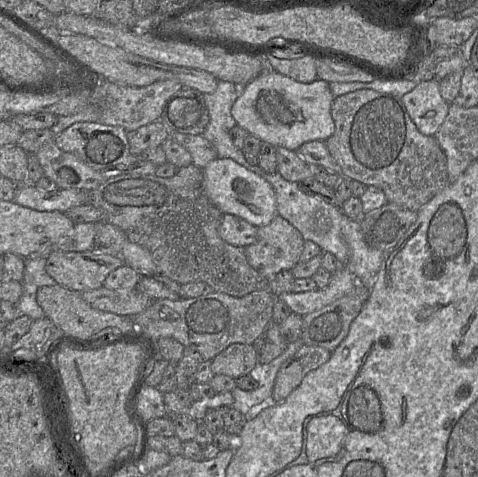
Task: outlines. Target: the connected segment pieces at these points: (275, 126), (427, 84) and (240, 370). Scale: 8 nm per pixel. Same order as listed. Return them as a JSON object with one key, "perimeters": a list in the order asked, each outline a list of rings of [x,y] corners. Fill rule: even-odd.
{"perimeters":[[[[263,71],[244,87],[232,106],[236,123],[263,142],[275,147],[296,151],[308,141],[326,141],[335,132],[331,115],[334,96],[330,83],[316,79],[310,83],[298,82],[277,71]]],[[[423,80],[402,96],[406,110],[424,135],[433,136],[444,122],[450,103],[441,96],[439,81]]],[[[231,344],[212,359],[214,374],[223,374],[235,380],[249,374],[257,365],[257,354],[252,344]]]]}

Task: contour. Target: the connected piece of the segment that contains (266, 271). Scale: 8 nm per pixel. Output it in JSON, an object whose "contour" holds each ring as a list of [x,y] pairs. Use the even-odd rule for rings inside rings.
{"contour":[[[276,215],[266,226],[258,227],[257,240],[244,247],[249,265],[265,278],[272,278],[283,270],[292,270],[304,247],[302,234],[286,219]]]}

